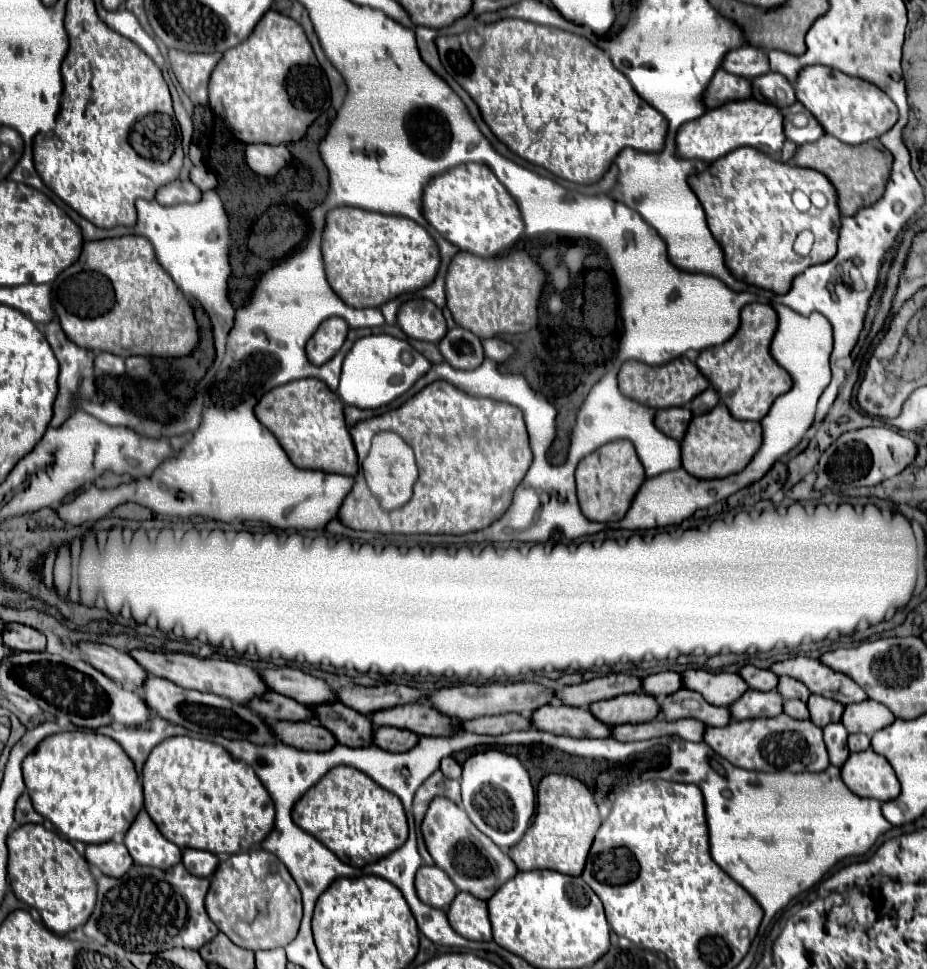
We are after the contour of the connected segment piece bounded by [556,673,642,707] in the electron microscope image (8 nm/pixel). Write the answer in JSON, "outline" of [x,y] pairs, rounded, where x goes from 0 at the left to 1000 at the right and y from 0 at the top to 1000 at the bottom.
{"outline":[[[658,695],[647,701],[639,701],[626,707],[608,709],[606,713],[600,713],[602,723],[608,723],[611,728],[619,730],[636,730],[643,723],[660,721],[671,715],[686,715],[693,713],[693,701],[671,695]]]}

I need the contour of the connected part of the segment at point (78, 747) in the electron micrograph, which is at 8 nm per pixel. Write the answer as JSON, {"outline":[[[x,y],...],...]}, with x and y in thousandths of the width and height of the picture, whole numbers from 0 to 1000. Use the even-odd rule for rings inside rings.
{"outline":[[[91,754],[54,759],[39,771],[35,779],[26,783],[24,796],[37,835],[50,845],[54,845],[78,868],[91,868],[91,870],[121,868],[125,862],[134,862],[138,858],[149,837],[155,833],[153,808],[142,783],[123,763],[114,759]]]}

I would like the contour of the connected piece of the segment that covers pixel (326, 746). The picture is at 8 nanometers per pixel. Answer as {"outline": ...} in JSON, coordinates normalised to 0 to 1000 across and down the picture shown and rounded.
{"outline":[[[302,744],[293,752],[304,767],[328,775],[356,775],[362,769],[362,761],[345,746]]]}

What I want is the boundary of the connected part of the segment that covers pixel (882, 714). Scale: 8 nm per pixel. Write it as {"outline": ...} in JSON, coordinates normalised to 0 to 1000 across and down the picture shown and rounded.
{"outline":[[[941,721],[913,728],[908,738],[908,746],[917,756],[932,756],[936,761],[954,750],[960,750],[964,742],[967,740],[962,738],[962,734],[958,734],[958,730]]]}

